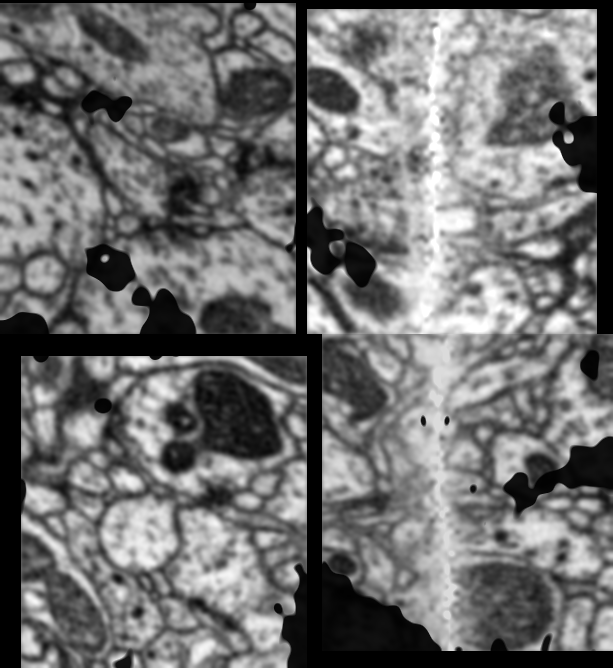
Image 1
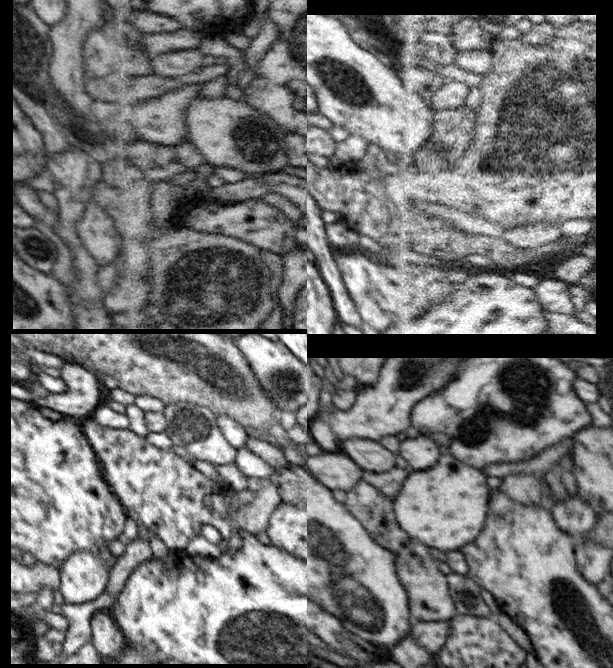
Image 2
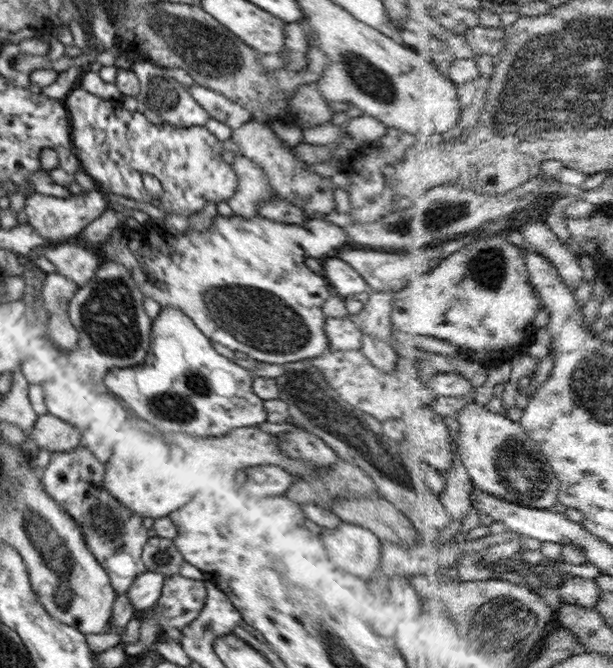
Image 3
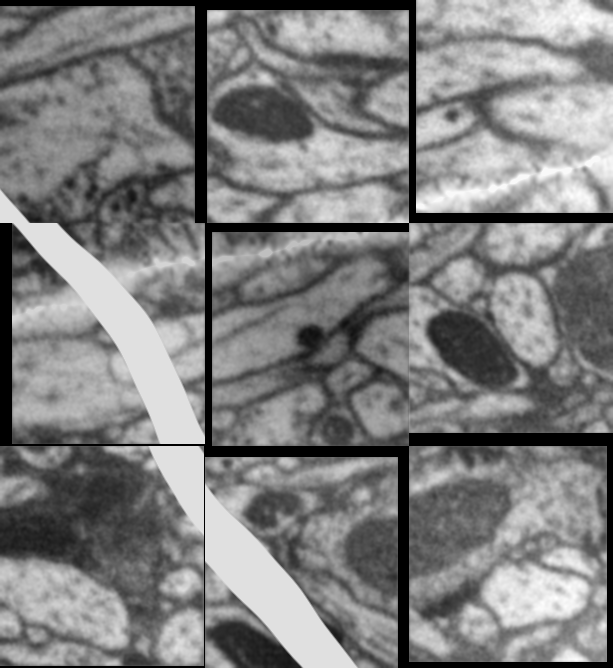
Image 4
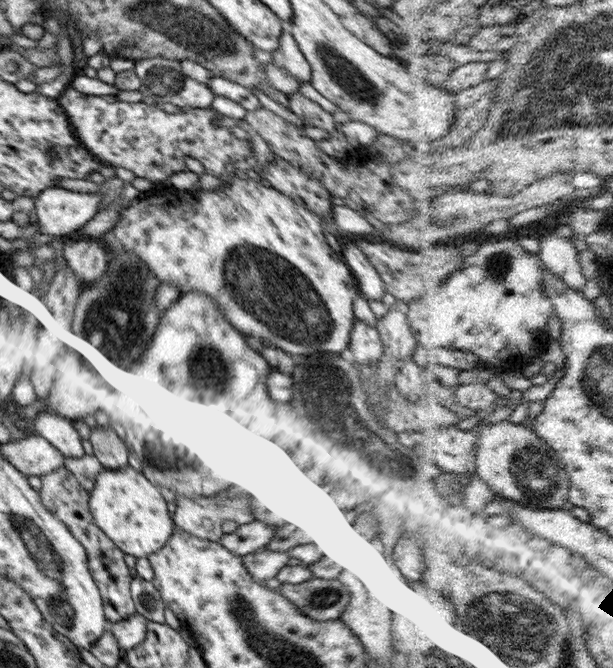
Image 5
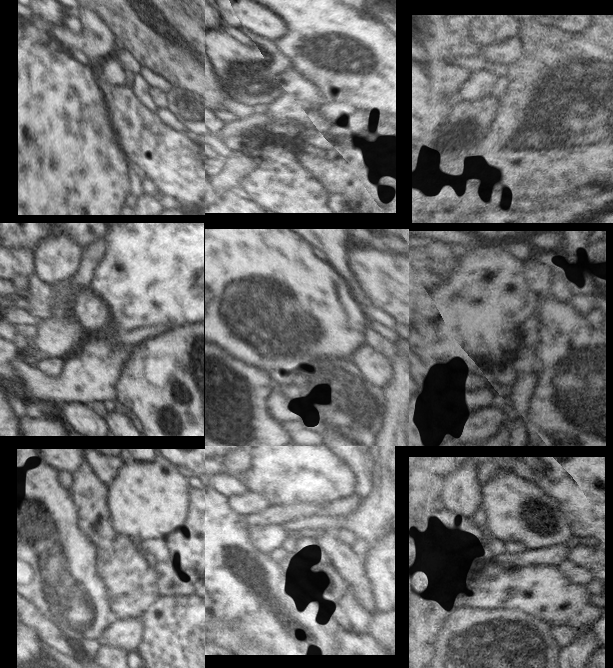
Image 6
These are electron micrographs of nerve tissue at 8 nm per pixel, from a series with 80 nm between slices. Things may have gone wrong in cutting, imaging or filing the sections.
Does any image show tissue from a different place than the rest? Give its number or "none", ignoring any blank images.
4

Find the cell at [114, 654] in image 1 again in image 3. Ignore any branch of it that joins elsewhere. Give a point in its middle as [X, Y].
[146, 589]

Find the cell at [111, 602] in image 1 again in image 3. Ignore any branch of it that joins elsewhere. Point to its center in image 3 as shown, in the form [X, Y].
[118, 539]

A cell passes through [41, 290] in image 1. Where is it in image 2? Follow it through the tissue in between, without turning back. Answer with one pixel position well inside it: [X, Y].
[82, 577]

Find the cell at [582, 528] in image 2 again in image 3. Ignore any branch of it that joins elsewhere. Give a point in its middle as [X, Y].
[265, 481]

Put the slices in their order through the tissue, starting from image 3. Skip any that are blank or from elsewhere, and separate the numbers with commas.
3, 5, 2, 6, 1

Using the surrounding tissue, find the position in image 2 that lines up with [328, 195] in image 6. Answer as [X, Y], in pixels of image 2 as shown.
[325, 210]

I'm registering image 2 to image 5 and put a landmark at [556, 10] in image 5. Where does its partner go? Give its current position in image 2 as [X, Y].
[525, 42]

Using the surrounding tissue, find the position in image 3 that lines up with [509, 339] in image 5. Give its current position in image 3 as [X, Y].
[493, 334]

